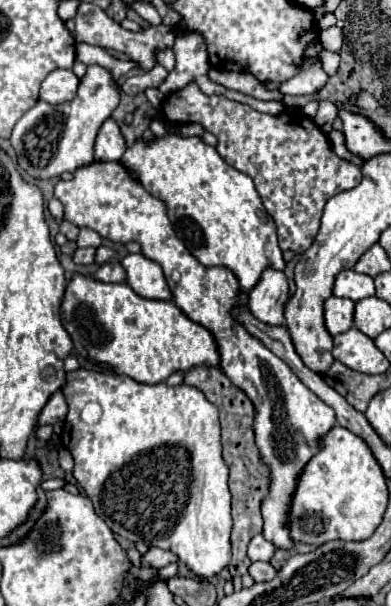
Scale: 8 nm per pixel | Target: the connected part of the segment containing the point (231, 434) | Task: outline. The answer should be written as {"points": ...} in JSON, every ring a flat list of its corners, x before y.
{"points":[[192,367,184,375,184,383,200,389,210,403,214,403,220,409,220,423,222,423,222,447,224,447,224,459,230,467,230,495,232,495,232,561,228,565,230,575,244,575,250,567,250,559,246,555,246,547,250,539,256,533,262,533,262,513,260,505,262,499,268,493,268,469,260,461,258,447,254,443,254,431,252,431,252,421,254,421,254,405,252,401,240,391,232,381,220,371,220,367]]}

